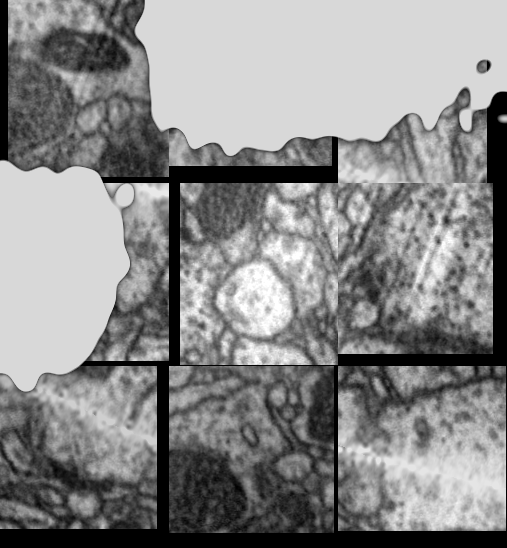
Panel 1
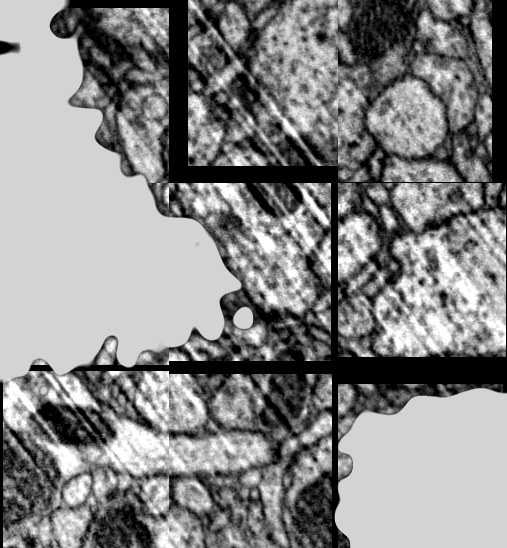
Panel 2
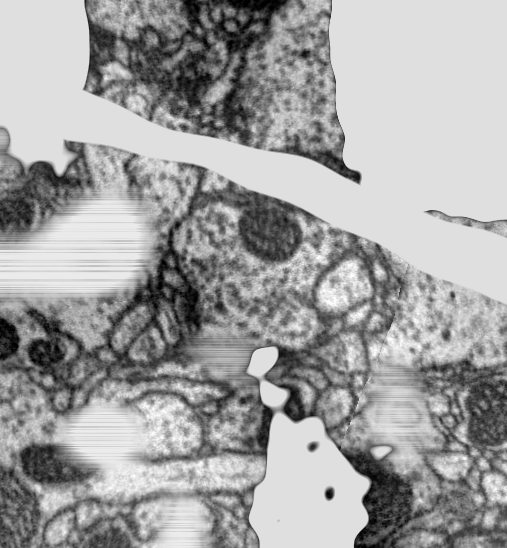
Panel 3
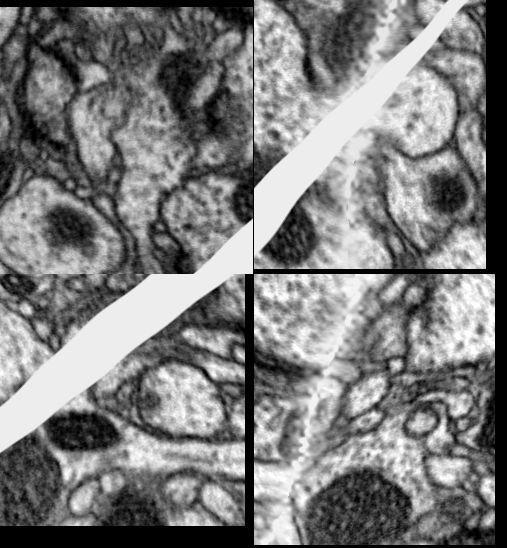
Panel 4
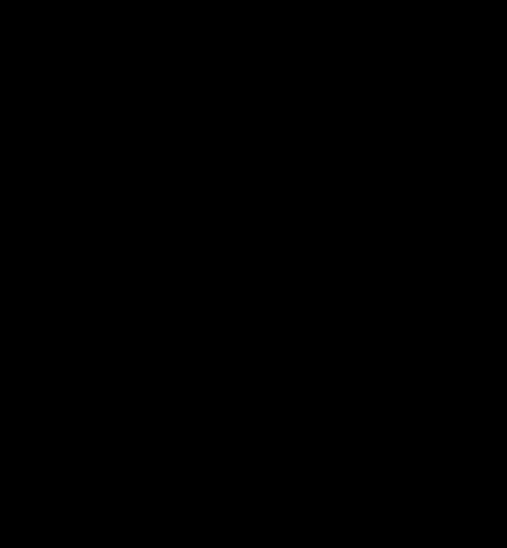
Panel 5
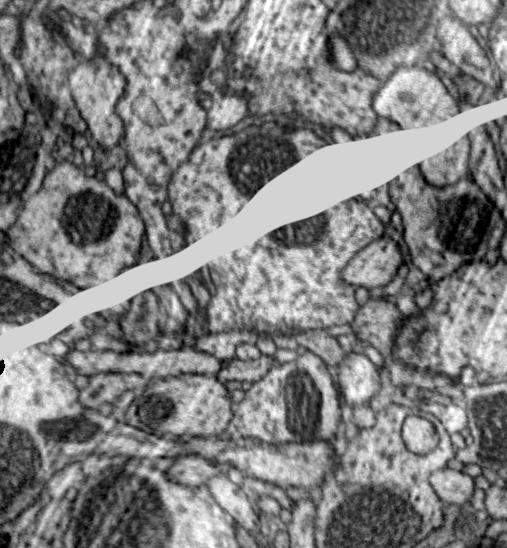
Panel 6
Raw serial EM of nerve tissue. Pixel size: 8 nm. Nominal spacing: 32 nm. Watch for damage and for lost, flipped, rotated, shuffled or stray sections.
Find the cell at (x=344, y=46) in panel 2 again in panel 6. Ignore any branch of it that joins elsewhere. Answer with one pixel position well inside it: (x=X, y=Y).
(x=342, y=59)

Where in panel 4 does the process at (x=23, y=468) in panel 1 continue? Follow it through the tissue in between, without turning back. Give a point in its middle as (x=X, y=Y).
(x=157, y=154)

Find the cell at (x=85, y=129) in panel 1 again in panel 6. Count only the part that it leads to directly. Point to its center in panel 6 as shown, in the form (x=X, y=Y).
(x=67, y=477)

